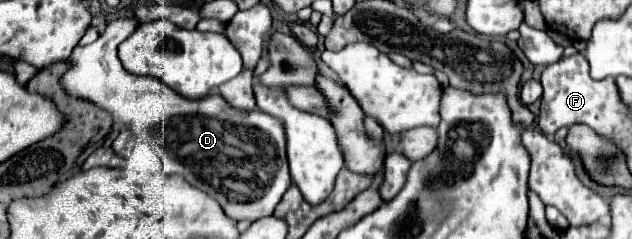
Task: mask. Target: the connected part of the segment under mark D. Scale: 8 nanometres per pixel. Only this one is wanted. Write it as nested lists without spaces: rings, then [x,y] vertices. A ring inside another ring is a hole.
[[[135,18],[115,20],[93,44],[77,46],[67,60],[69,68],[61,76],[63,90],[69,96],[107,110],[113,120],[131,130],[137,140],[157,150],[165,174],[181,174],[191,186],[215,198],[229,218],[255,222],[263,216],[271,216],[285,190],[291,186],[283,124],[259,110],[235,110],[223,102],[219,94],[187,100],[157,78],[127,72],[117,58],[117,44],[135,28]],[[223,166],[233,166],[233,188],[223,188],[219,176],[219,168]]]

